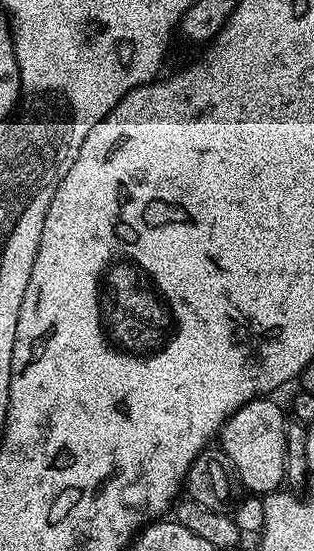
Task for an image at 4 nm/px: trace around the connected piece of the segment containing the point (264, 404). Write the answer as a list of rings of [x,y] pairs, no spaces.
[[[267,396],[255,397],[250,403],[238,407],[225,421],[218,434],[219,448],[230,459],[235,476],[249,494],[275,493],[285,484],[286,435],[289,422],[284,413]]]

